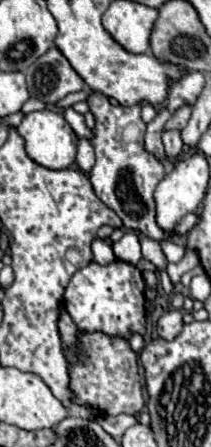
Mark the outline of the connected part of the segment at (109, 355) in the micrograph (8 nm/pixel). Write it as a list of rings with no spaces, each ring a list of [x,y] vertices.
[[[65,310],[61,312],[59,318],[59,332],[63,346],[79,344],[81,352],[81,362],[71,364],[71,390],[75,392],[75,402],[87,406],[99,406],[103,414],[139,414],[145,402],[143,402],[141,378],[137,372],[137,354],[129,348],[129,342],[105,336],[101,332],[85,334],[79,342],[75,324],[71,322]]]

